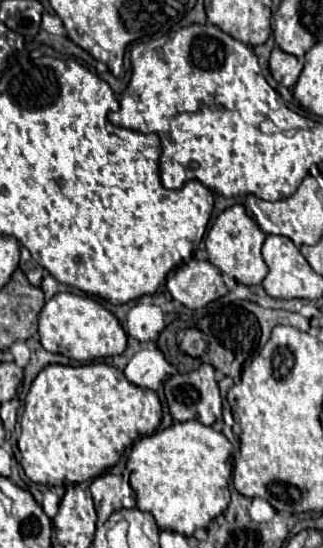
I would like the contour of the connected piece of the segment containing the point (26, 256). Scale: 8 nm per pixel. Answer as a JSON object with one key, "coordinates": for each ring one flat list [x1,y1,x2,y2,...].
{"coordinates":[[22,246,20,248,20,252,22,252,22,258,20,258,20,270,26,274,26,278,28,278,28,282,30,284,34,284,34,286,40,286,40,282,42,282,42,272,44,272,44,268,30,256,30,252]]}

